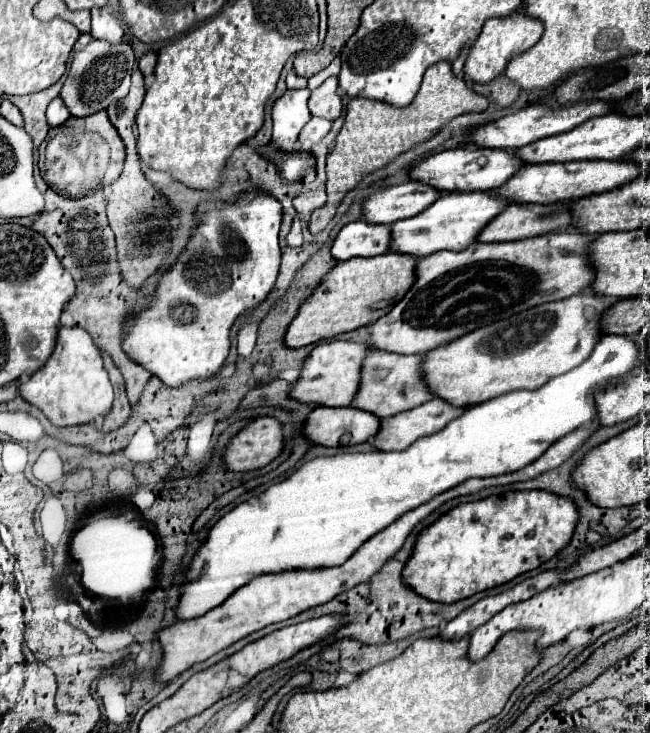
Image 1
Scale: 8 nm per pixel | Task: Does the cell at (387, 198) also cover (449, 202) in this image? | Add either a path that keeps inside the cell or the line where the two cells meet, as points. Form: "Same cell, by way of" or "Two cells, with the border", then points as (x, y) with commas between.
Two cells, with the border (391, 224), (402, 219), (409, 219), (425, 211), (443, 195), (443, 192)

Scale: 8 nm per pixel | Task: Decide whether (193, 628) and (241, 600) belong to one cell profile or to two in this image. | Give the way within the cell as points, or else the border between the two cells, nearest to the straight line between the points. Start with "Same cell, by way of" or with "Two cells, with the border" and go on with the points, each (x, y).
Same cell, by way of (217, 615)

